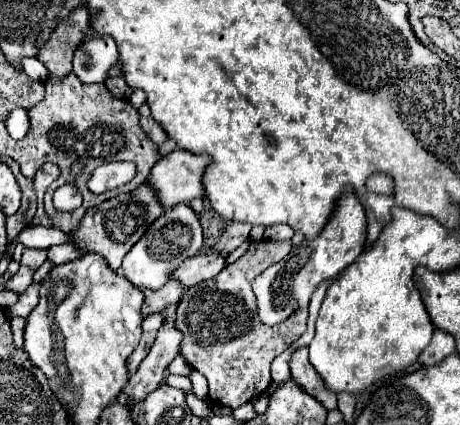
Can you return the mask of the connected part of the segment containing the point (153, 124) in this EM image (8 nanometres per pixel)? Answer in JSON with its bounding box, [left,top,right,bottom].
[139,103,167,145]

